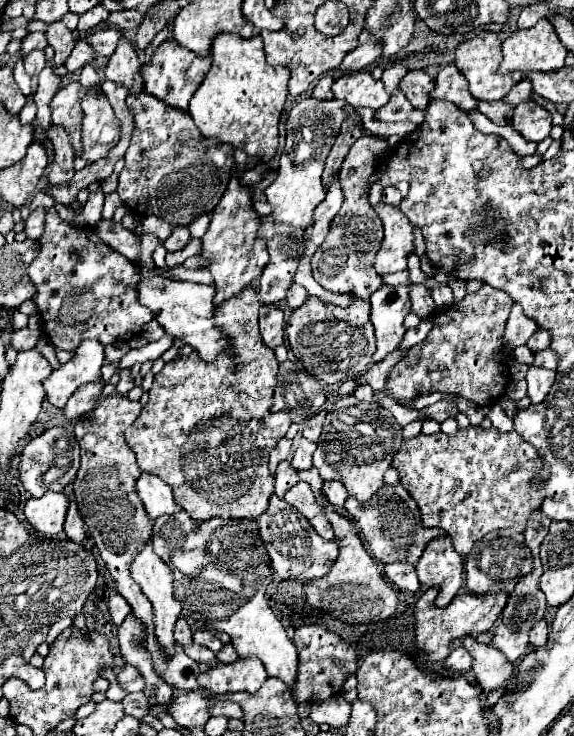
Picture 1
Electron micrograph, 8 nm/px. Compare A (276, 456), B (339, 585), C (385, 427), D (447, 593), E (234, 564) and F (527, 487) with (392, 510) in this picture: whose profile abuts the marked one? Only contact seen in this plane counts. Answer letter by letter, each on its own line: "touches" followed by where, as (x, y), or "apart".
A: apart
B: touches (363, 541)
C: touches (369, 500)
D: touches (426, 546)
E: apart
F: touches (419, 510)

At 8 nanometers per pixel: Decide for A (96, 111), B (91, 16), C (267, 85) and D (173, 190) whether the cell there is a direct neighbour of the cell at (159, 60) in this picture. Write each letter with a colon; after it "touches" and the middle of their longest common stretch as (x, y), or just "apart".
A: apart
B: apart
C: touches (201, 82)
D: touches (164, 102)

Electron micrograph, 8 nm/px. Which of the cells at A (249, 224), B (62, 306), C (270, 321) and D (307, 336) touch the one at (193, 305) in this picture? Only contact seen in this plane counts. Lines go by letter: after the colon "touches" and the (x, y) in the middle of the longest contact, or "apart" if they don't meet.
A: touches (214, 295)
B: touches (139, 298)
C: apart
D: apart

